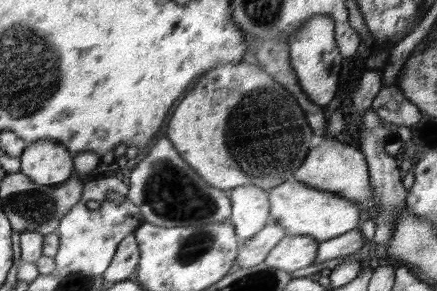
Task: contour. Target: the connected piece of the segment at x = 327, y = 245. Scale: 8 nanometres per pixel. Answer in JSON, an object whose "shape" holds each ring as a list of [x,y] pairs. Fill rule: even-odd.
{"shape":[[[359,228],[351,229],[345,234],[335,236],[335,238],[324,240],[318,246],[317,260],[315,260],[314,265],[317,266],[317,264],[327,262],[327,260],[333,260],[333,258],[355,254],[367,243],[369,242]]]}

